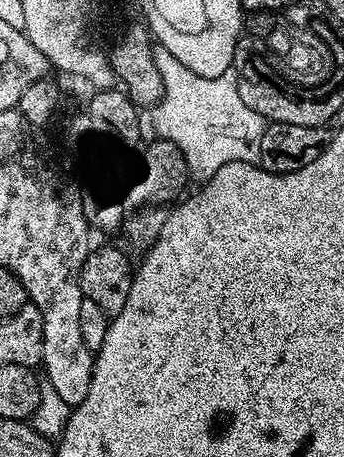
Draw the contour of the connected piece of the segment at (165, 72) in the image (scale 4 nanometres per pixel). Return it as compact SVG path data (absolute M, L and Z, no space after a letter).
M161 46L155 47L153 61L163 86L163 96L149 111L154 134L173 141L185 153L187 173L192 180L211 179L221 165L233 161L255 163L258 160L265 120L241 101L234 70L221 77L201 77L193 69L185 69L169 49Z

